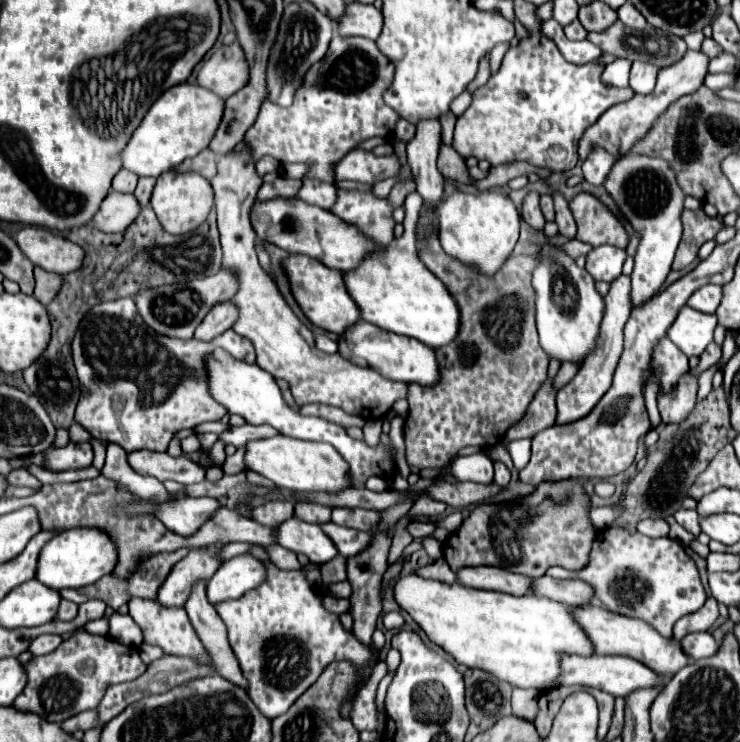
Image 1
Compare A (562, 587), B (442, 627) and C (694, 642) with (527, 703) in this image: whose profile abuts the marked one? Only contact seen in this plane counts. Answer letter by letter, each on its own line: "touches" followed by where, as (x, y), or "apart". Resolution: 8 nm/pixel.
A: apart
B: touches (528, 687)
C: apart

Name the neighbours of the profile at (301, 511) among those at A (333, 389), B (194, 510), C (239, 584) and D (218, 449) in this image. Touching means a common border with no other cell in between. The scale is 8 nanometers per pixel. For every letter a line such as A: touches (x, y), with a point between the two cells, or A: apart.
A: apart
B: apart
C: apart
D: apart

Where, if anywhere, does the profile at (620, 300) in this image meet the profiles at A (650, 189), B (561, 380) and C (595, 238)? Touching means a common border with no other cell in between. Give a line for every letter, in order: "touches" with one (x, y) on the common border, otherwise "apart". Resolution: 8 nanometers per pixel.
A: touches (629, 292)
B: touches (571, 379)
C: apart

